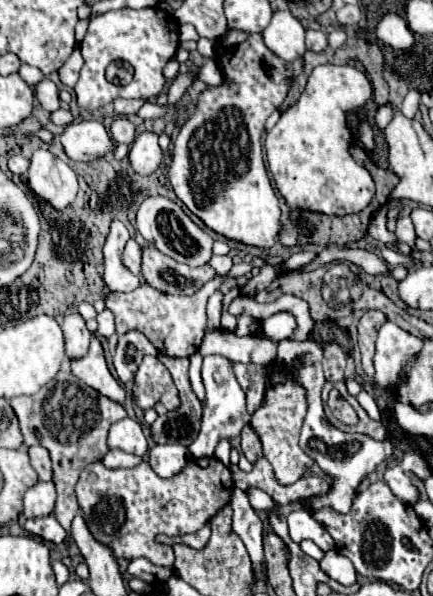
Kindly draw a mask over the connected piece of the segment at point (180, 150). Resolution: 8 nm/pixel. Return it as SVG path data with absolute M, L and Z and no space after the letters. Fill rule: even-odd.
M229 29L215 43L215 59L223 71L223 83L199 93L195 111L189 115L173 143L173 163L169 167L169 181L177 197L195 213L209 229L215 233L241 241L253 247L271 247L277 241L281 229L281 209L279 199L269 183L263 153L261 153L261 133L267 117L279 109L293 79L303 69L303 57L295 61L283 61L263 43L261 33L247 33Z

